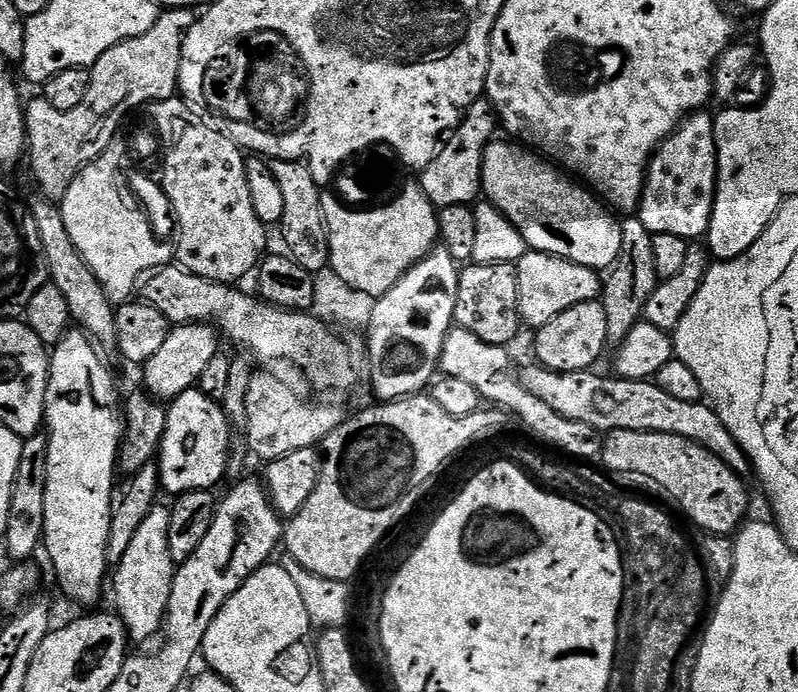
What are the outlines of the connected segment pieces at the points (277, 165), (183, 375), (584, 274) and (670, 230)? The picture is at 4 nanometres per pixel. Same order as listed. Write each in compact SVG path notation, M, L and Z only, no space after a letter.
M274 160L270 167L274 182L282 189L283 209L278 231L284 235L287 255L298 262L306 271L315 274L329 267L330 246L328 245L328 226L324 223L321 185L314 182L308 165L298 160Z
M208 322L175 325L169 331L166 342L162 342L158 354L142 366L147 395L160 402L171 402L178 394L197 387L202 370L206 370L207 364L221 351L219 339L217 329Z
M527 251L515 265L518 278L518 310L520 319L532 330L546 326L562 310L570 310L570 306L578 306L582 302L600 300L602 296L602 276L590 266L578 266L578 262L570 262L566 258L558 258L554 254Z
M707 111L693 112L679 128L666 137L652 153L644 193L640 195L638 219L653 236L678 234L683 240L696 242L707 233L716 197L715 119Z

